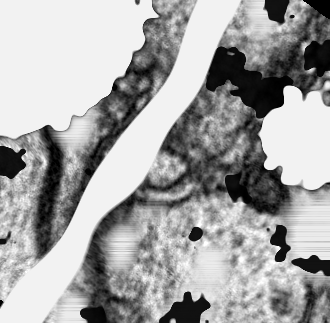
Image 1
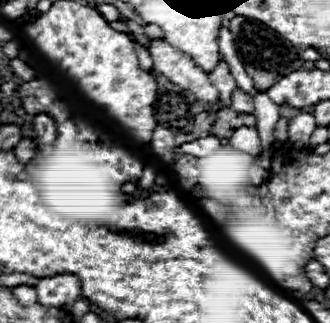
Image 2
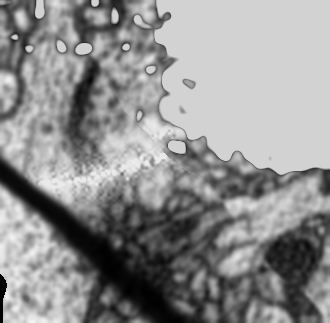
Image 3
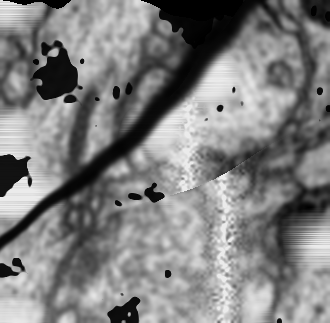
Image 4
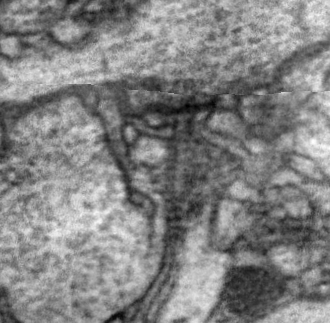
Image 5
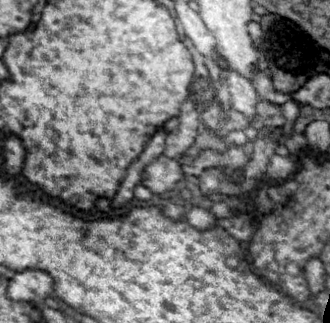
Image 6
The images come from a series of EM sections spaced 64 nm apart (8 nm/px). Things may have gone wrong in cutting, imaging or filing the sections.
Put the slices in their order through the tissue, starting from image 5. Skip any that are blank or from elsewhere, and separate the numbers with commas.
5, 3, 6, 2, 1, 4

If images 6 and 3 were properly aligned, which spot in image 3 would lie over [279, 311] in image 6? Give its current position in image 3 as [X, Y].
[83, 277]

